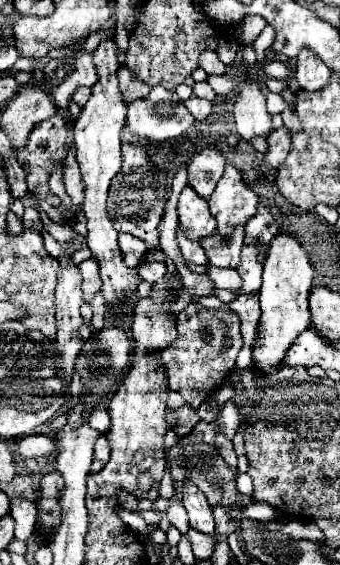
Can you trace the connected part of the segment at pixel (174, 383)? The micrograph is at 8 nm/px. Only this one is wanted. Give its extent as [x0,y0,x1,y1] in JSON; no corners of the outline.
[161,303,243,409]

